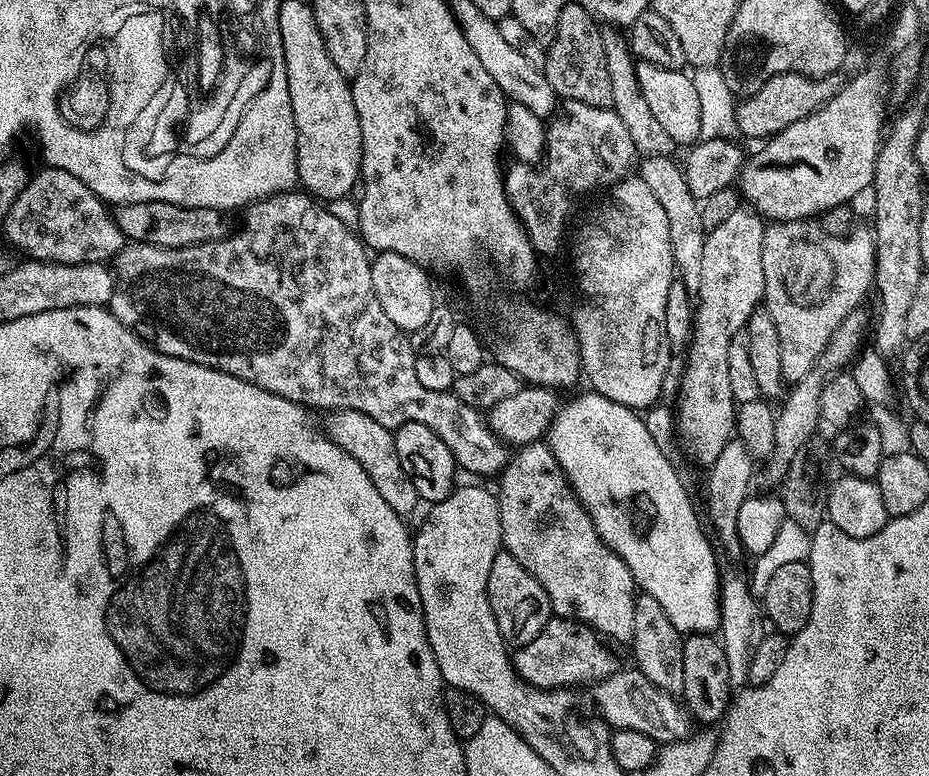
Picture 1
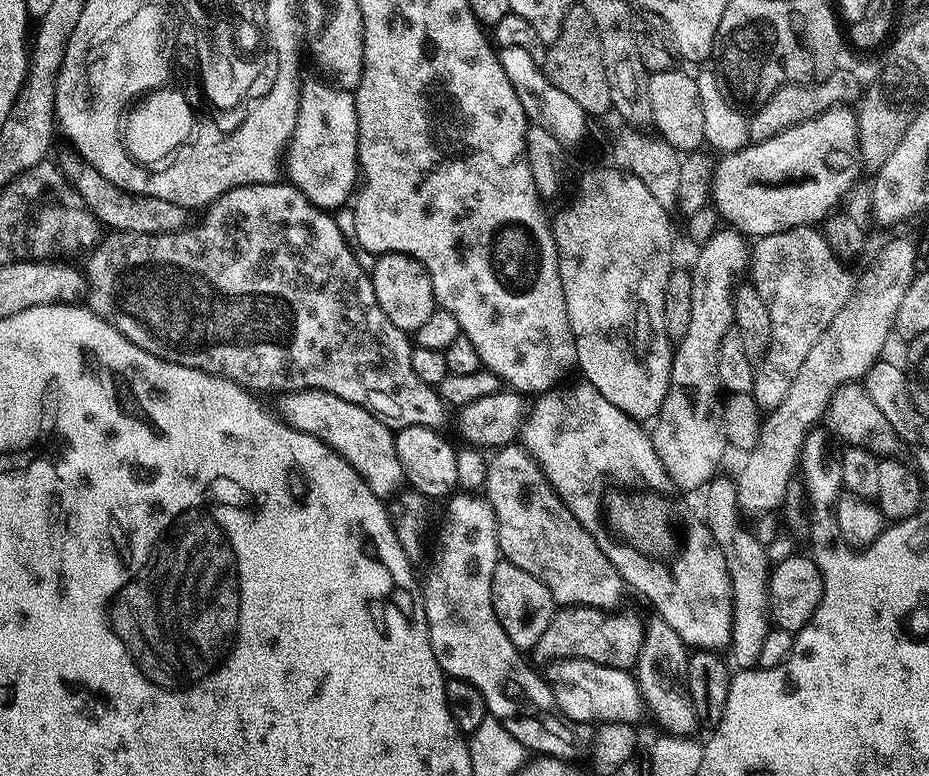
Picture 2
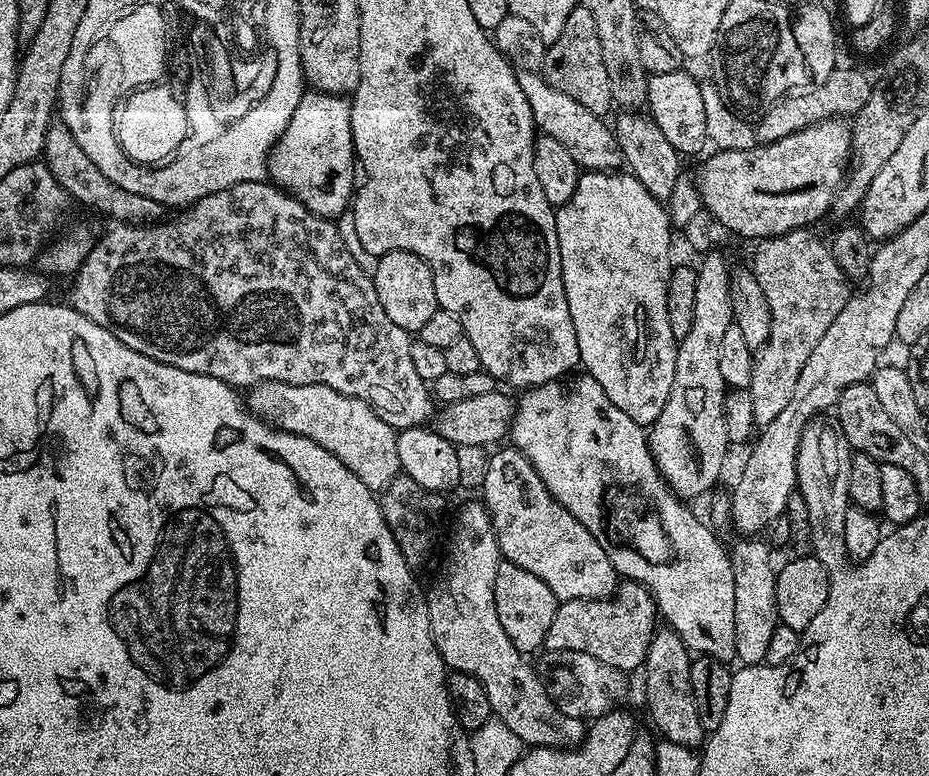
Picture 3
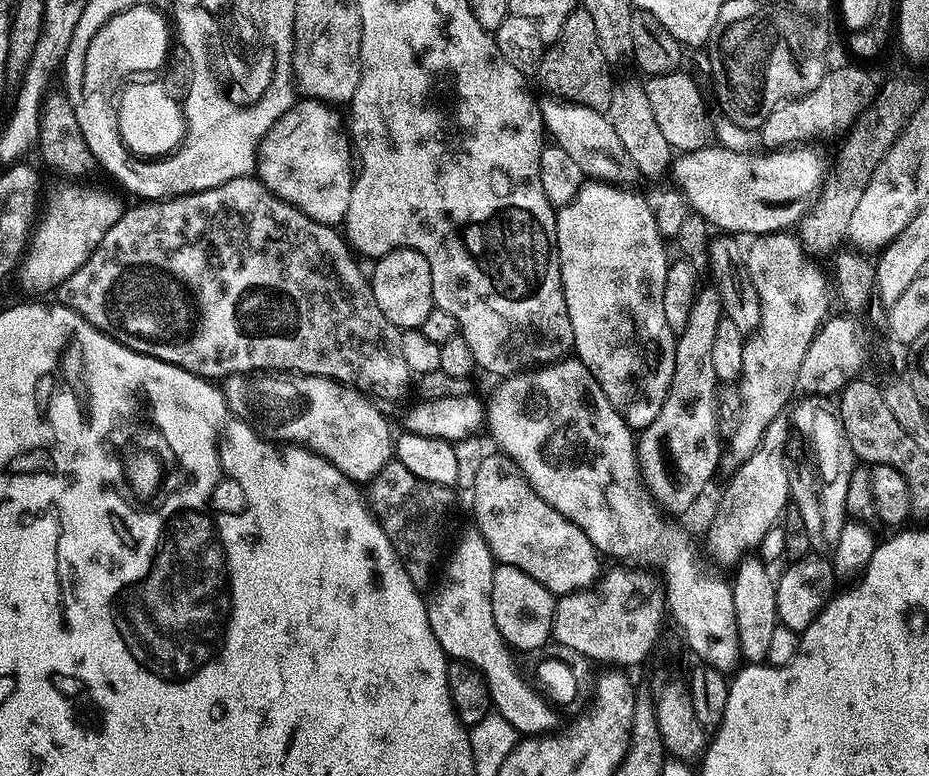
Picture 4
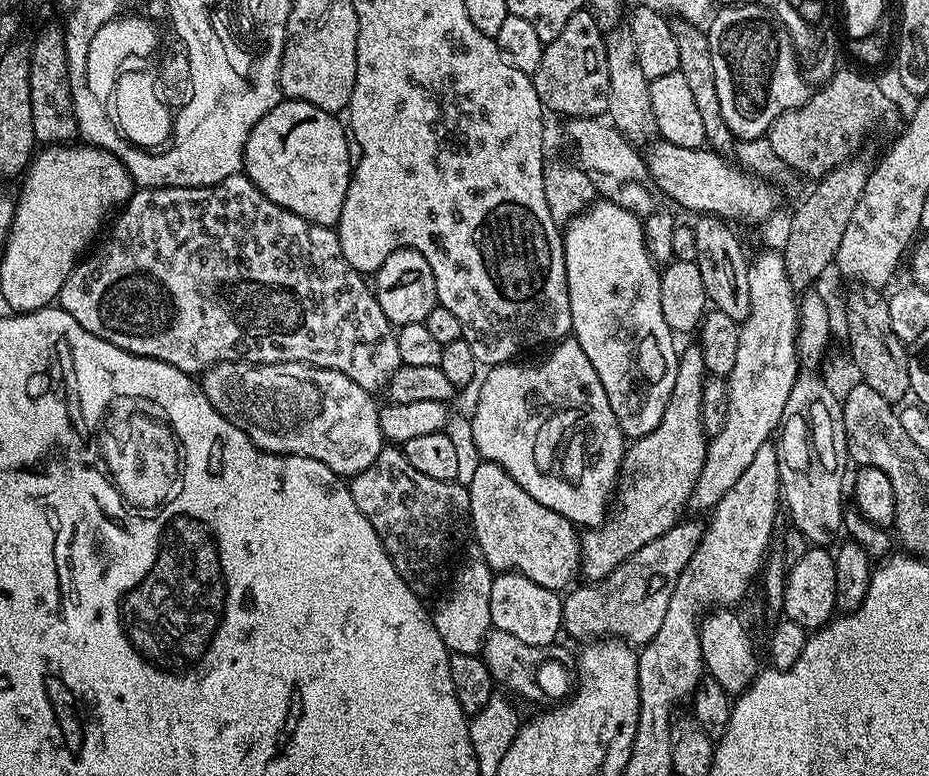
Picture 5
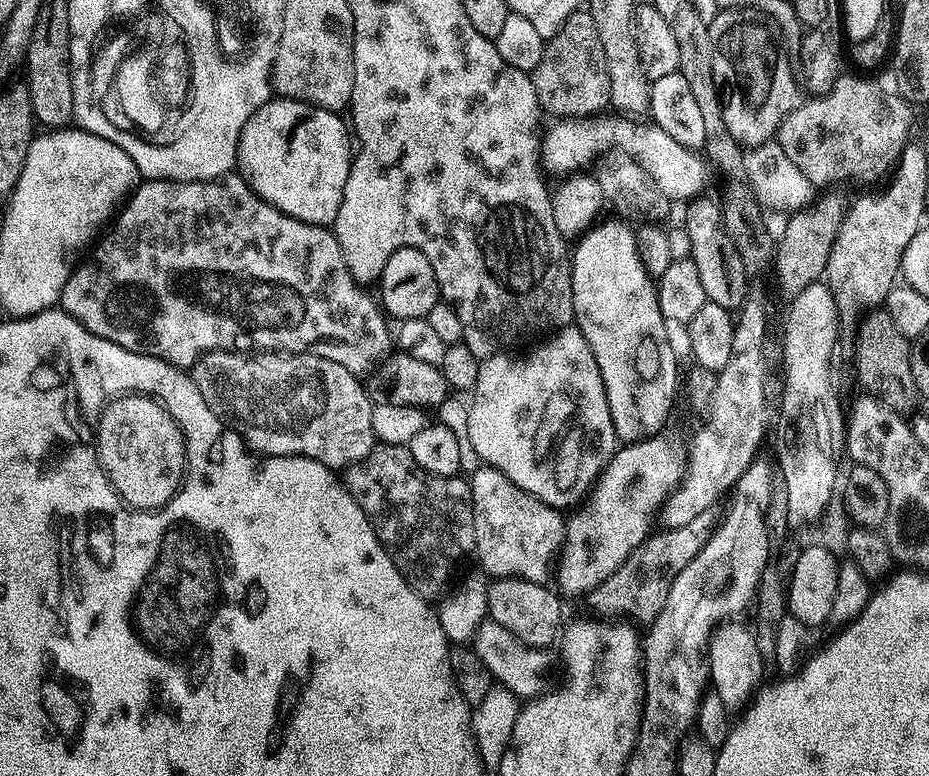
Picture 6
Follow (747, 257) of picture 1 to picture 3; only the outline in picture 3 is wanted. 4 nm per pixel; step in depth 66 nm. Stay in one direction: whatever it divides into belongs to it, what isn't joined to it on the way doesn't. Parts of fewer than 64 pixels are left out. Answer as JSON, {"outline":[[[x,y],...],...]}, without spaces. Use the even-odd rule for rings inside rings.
{"outline":[[[716,250],[709,251],[701,260],[704,261],[696,268],[698,291],[694,294],[694,322],[690,325],[690,334],[676,346],[670,398],[666,398],[662,414],[658,414],[647,433],[648,449],[652,451],[656,469],[680,498],[700,496],[707,488],[714,487],[730,449],[724,421],[726,385],[722,370],[718,370],[718,345],[726,326],[733,324],[728,294],[730,264]]]}

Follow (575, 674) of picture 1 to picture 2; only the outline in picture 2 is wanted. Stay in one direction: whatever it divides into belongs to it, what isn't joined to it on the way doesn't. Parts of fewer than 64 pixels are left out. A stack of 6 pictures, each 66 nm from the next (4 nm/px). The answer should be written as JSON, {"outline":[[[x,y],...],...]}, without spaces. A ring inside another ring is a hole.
{"outline":[[[561,607],[550,618],[550,626],[546,626],[542,638],[538,638],[530,650],[531,663],[547,666],[557,660],[589,660],[611,668],[635,669],[644,636],[641,617],[612,615],[598,608]]]}

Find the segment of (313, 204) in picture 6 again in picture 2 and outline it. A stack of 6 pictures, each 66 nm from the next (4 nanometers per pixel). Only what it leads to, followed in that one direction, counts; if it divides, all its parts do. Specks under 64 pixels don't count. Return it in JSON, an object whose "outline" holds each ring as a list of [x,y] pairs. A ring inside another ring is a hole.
{"outline":[[[324,80],[303,81],[298,118],[286,153],[286,176],[311,204],[336,210],[332,208],[349,203],[358,184],[358,114],[355,95]]]}

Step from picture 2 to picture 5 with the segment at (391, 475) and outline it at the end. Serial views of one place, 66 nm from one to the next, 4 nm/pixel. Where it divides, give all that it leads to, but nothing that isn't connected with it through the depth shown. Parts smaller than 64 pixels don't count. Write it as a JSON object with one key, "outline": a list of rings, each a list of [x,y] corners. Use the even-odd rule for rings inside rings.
{"outline":[[[221,360],[220,363],[213,364],[211,368],[204,369],[202,391],[206,394],[210,406],[214,406],[214,410],[218,410],[218,414],[222,414],[222,418],[226,418],[234,426],[238,426],[238,430],[245,432],[254,442],[256,448],[261,448],[263,452],[277,452],[279,456],[314,458],[326,466],[330,466],[330,470],[334,470],[336,475],[341,478],[351,478],[357,476],[362,470],[366,470],[366,466],[370,466],[370,462],[374,462],[374,458],[378,458],[378,454],[386,446],[384,435],[380,429],[380,408],[372,401],[375,400],[373,393],[358,386],[358,382],[346,378],[346,374],[342,374],[338,370],[320,368],[317,364],[302,360],[291,360],[281,364],[249,364],[239,360]]]}

